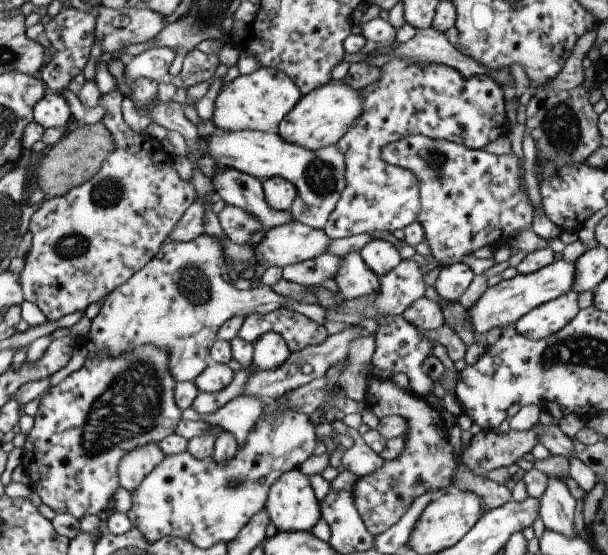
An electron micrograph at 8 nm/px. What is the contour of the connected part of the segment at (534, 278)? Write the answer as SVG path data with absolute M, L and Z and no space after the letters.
M562 259L552 261L549 265L543 266L533 273L525 275L516 273L511 279L501 280L494 286L486 287L478 299L473 302L467 311L465 310L467 323L476 335L488 332L494 326L502 328L506 325L512 325L529 310L570 290L574 280L574 262L567 263Z

